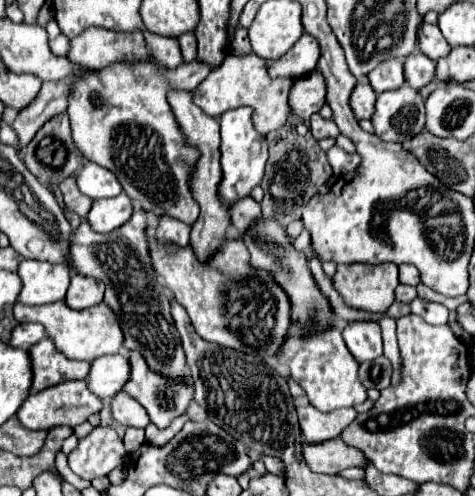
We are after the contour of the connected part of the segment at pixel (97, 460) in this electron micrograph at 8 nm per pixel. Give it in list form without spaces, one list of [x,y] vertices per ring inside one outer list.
[[[94,428],[88,436],[78,440],[74,452],[68,454],[68,466],[84,480],[108,476],[126,458],[126,450],[116,430]]]

